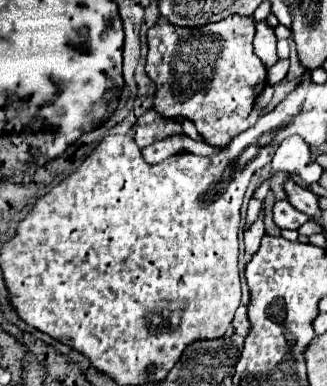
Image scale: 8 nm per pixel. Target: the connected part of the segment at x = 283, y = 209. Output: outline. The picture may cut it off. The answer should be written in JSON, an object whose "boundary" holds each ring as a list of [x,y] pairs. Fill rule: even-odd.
{"boundary":[[[276,201],[272,207],[272,217],[280,229],[298,229],[310,220],[308,215],[292,207],[288,201]]]}

